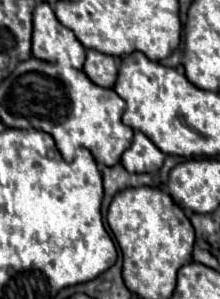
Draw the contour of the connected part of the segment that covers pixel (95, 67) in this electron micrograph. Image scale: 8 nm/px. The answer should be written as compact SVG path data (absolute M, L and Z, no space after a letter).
M88 49L84 73L100 87L114 87L118 75L118 61L112 55L100 53L96 49Z

